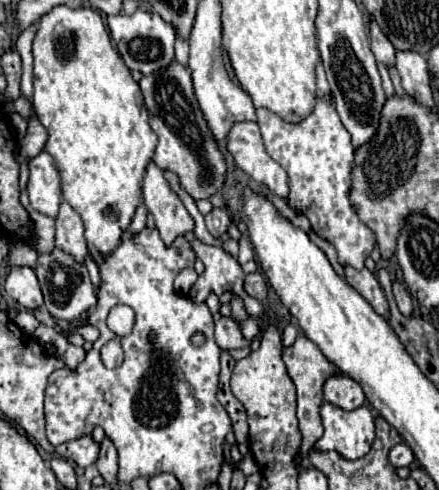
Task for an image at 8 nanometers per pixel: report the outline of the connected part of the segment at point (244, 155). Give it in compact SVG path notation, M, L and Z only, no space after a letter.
M235 122L225 144L239 170L243 170L251 180L267 184L279 198L287 196L289 186L285 170L265 152L255 122Z

